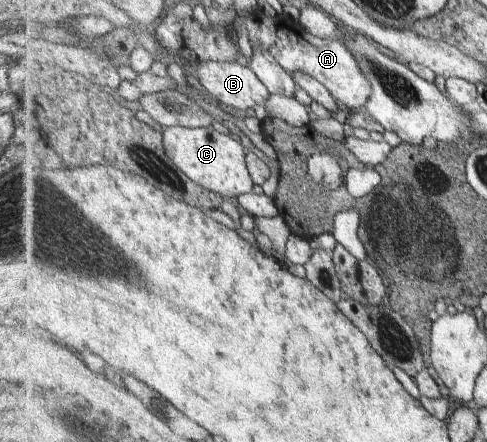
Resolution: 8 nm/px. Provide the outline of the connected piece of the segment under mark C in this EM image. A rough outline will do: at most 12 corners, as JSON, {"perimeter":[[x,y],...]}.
{"perimeter":[[211,126],[167,127],[167,156],[229,199],[252,193],[248,154]]}

